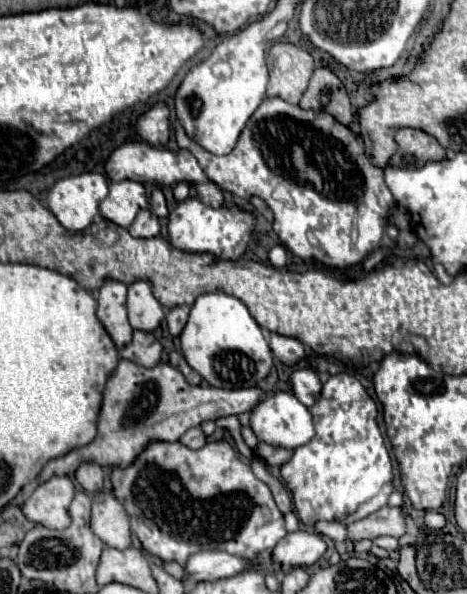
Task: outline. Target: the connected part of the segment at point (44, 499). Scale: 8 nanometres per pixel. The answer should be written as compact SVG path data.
M54 476L50 482L38 486L24 504L24 514L46 528L66 528L70 524L70 502L74 498L74 484L68 476Z

